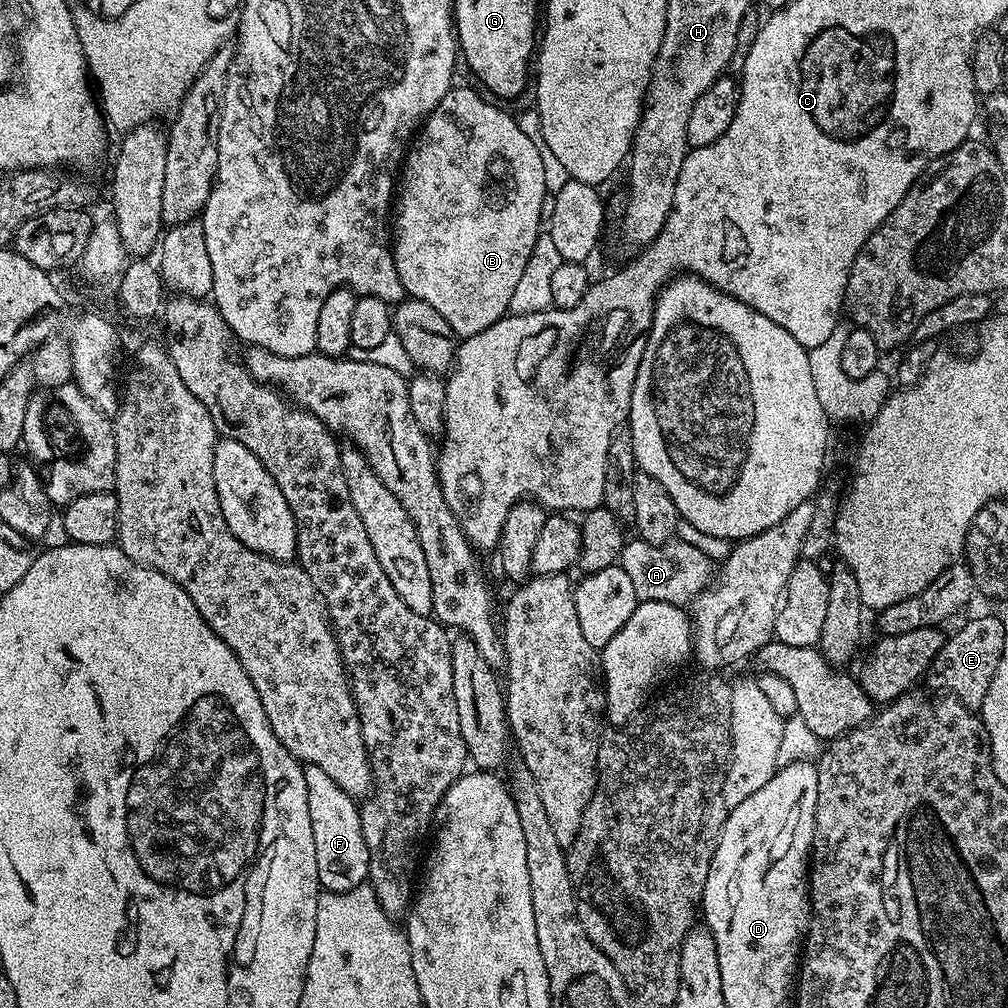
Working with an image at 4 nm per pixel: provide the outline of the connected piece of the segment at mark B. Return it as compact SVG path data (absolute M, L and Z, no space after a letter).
M453 86L449 90L446 98L438 102L435 110L420 125L414 143L407 149L402 171L398 176L398 191L394 196L394 235L390 243L398 278L411 299L430 302L430 306L434 306L434 310L438 310L438 314L446 318L453 334L460 338L478 334L486 330L486 326L494 326L494 322L505 319L510 298L522 279L522 270L526 270L526 262L530 262L534 242L542 235L542 202L550 195L544 163L538 155L538 146L534 146L534 142L530 142L530 138L526 138L526 134L518 130L518 122L513 113L503 112L499 103L488 100L483 100L472 88Z

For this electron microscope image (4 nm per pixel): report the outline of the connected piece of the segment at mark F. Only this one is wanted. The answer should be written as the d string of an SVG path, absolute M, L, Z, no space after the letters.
M304 764L306 802L310 806L310 830L314 830L314 858L318 858L318 878L325 892L349 892L368 878L370 854L362 838L360 804L334 778L316 764Z

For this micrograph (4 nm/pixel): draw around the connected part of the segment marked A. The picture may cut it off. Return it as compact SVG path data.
M639 538L631 539L625 543L619 563L630 575L639 601L670 602L680 607L691 603L713 581L716 570L714 562L706 558L702 550L679 538L670 539L662 545L646 543Z

